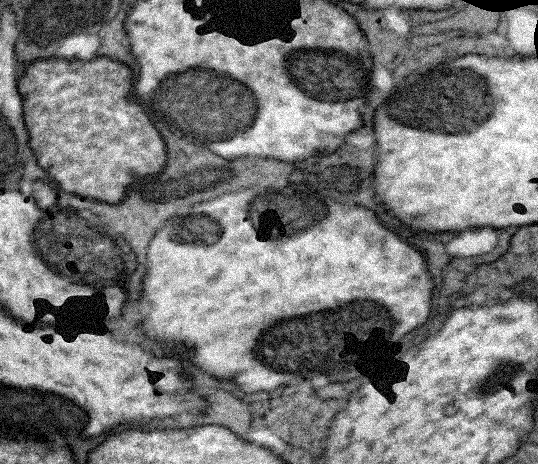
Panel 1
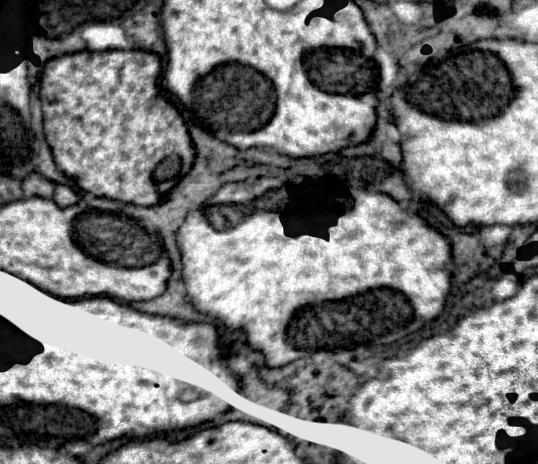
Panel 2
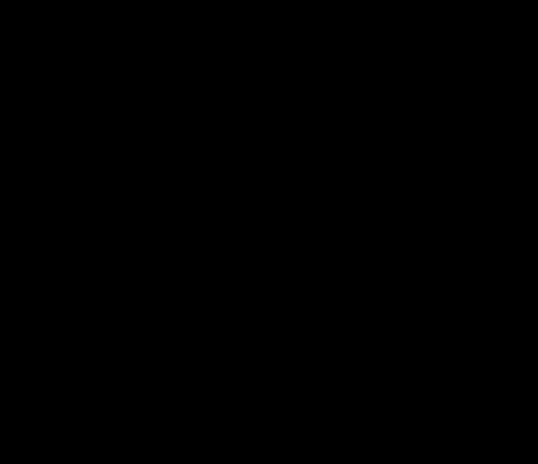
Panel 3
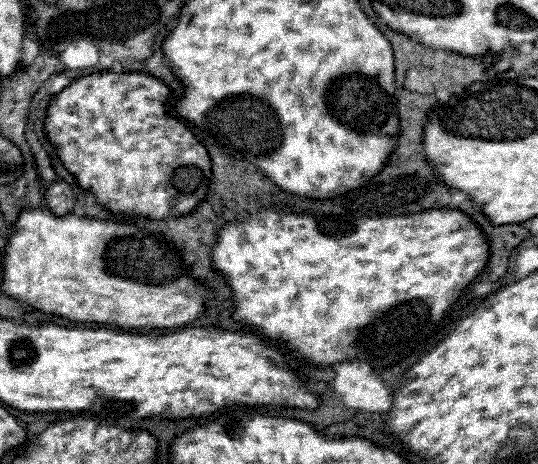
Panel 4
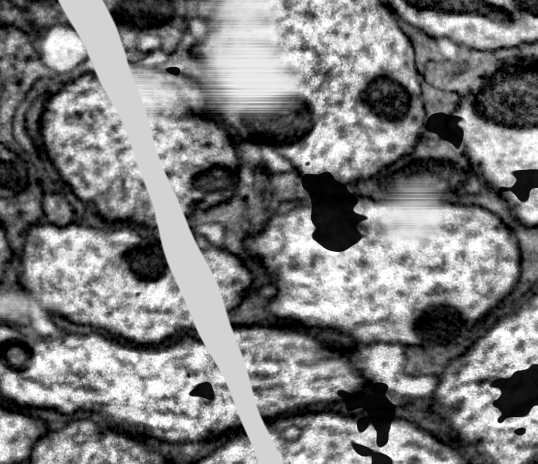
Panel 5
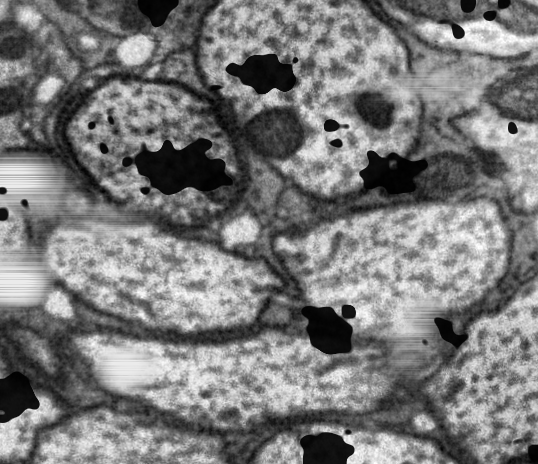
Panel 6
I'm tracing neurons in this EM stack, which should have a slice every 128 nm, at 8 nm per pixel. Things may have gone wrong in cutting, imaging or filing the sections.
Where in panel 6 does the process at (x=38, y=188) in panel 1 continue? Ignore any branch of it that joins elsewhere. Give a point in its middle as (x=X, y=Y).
(x=76, y=203)

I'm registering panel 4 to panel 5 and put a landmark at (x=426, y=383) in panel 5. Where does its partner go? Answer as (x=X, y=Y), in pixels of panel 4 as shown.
(x=401, y=391)

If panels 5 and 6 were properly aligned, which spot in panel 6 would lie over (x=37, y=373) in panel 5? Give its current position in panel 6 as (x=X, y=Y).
(x=35, y=359)

